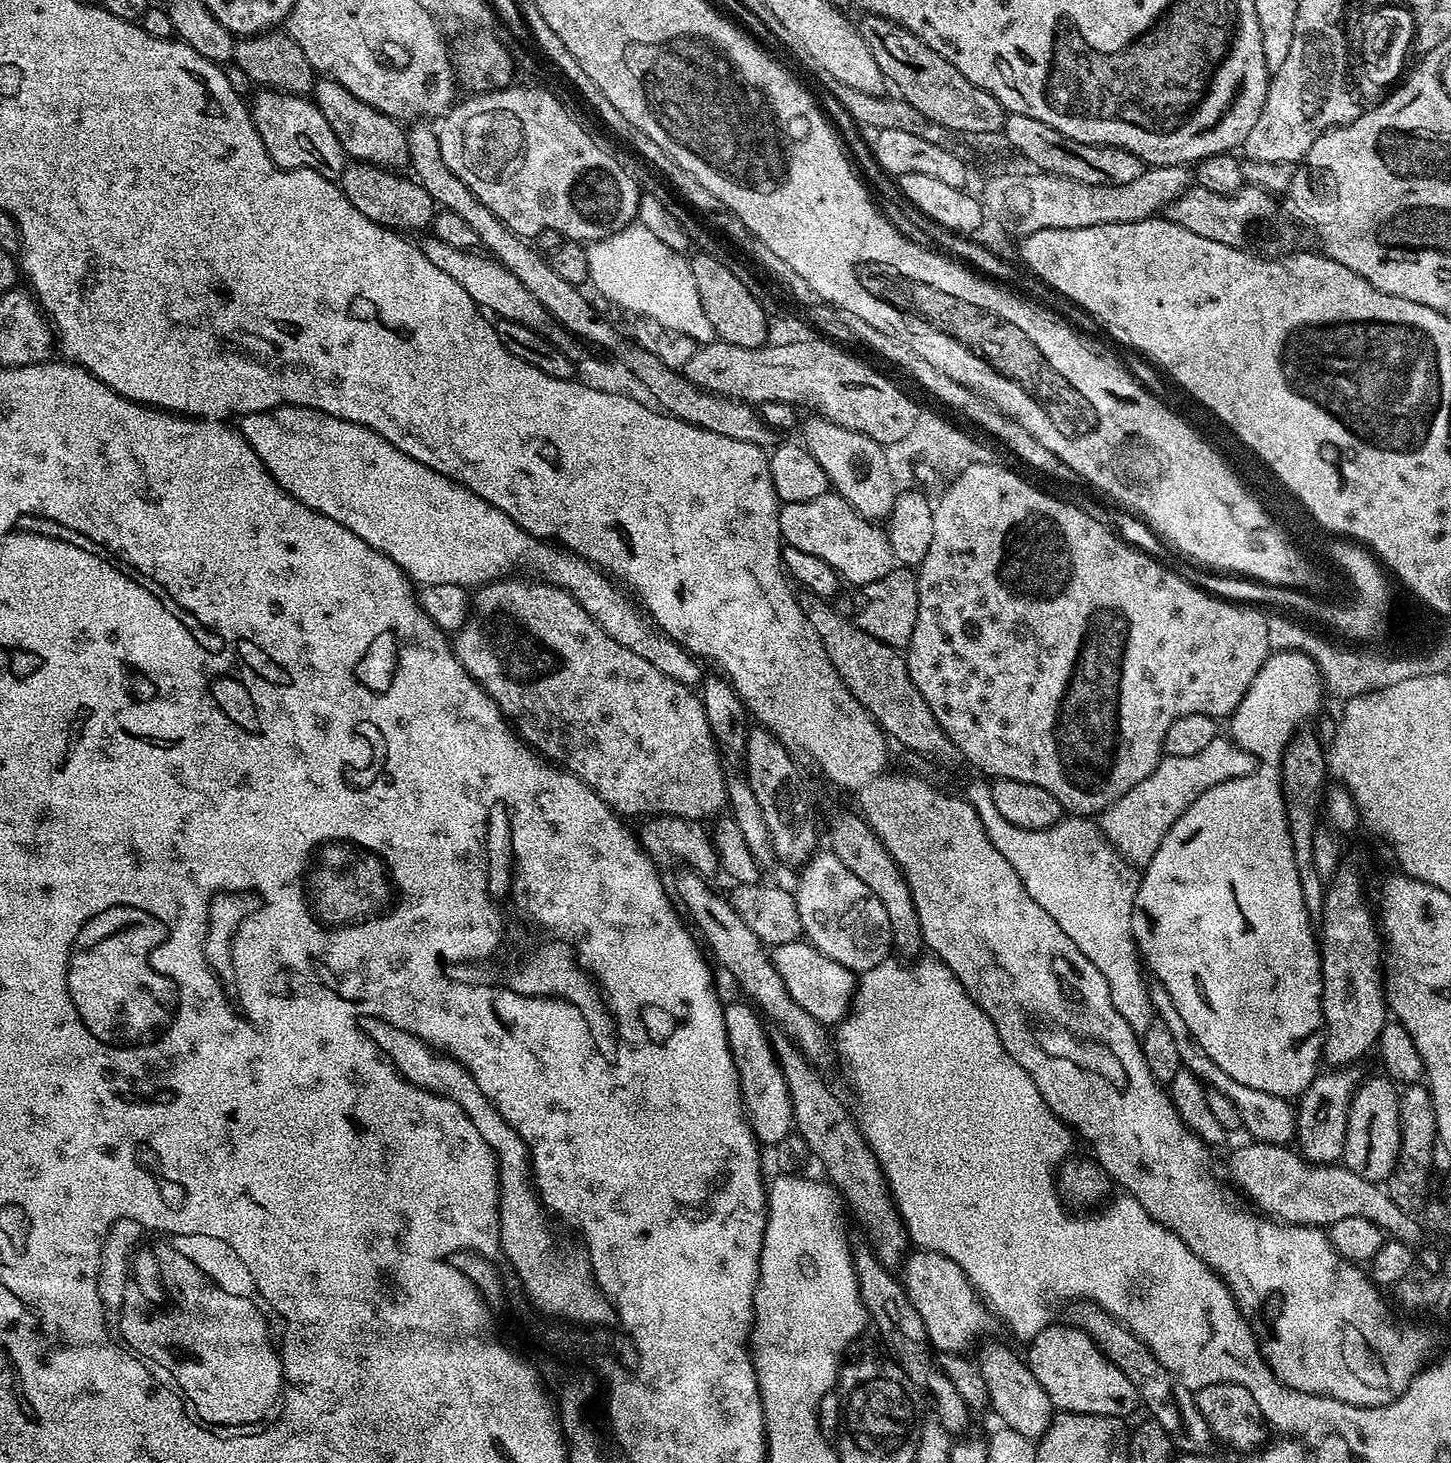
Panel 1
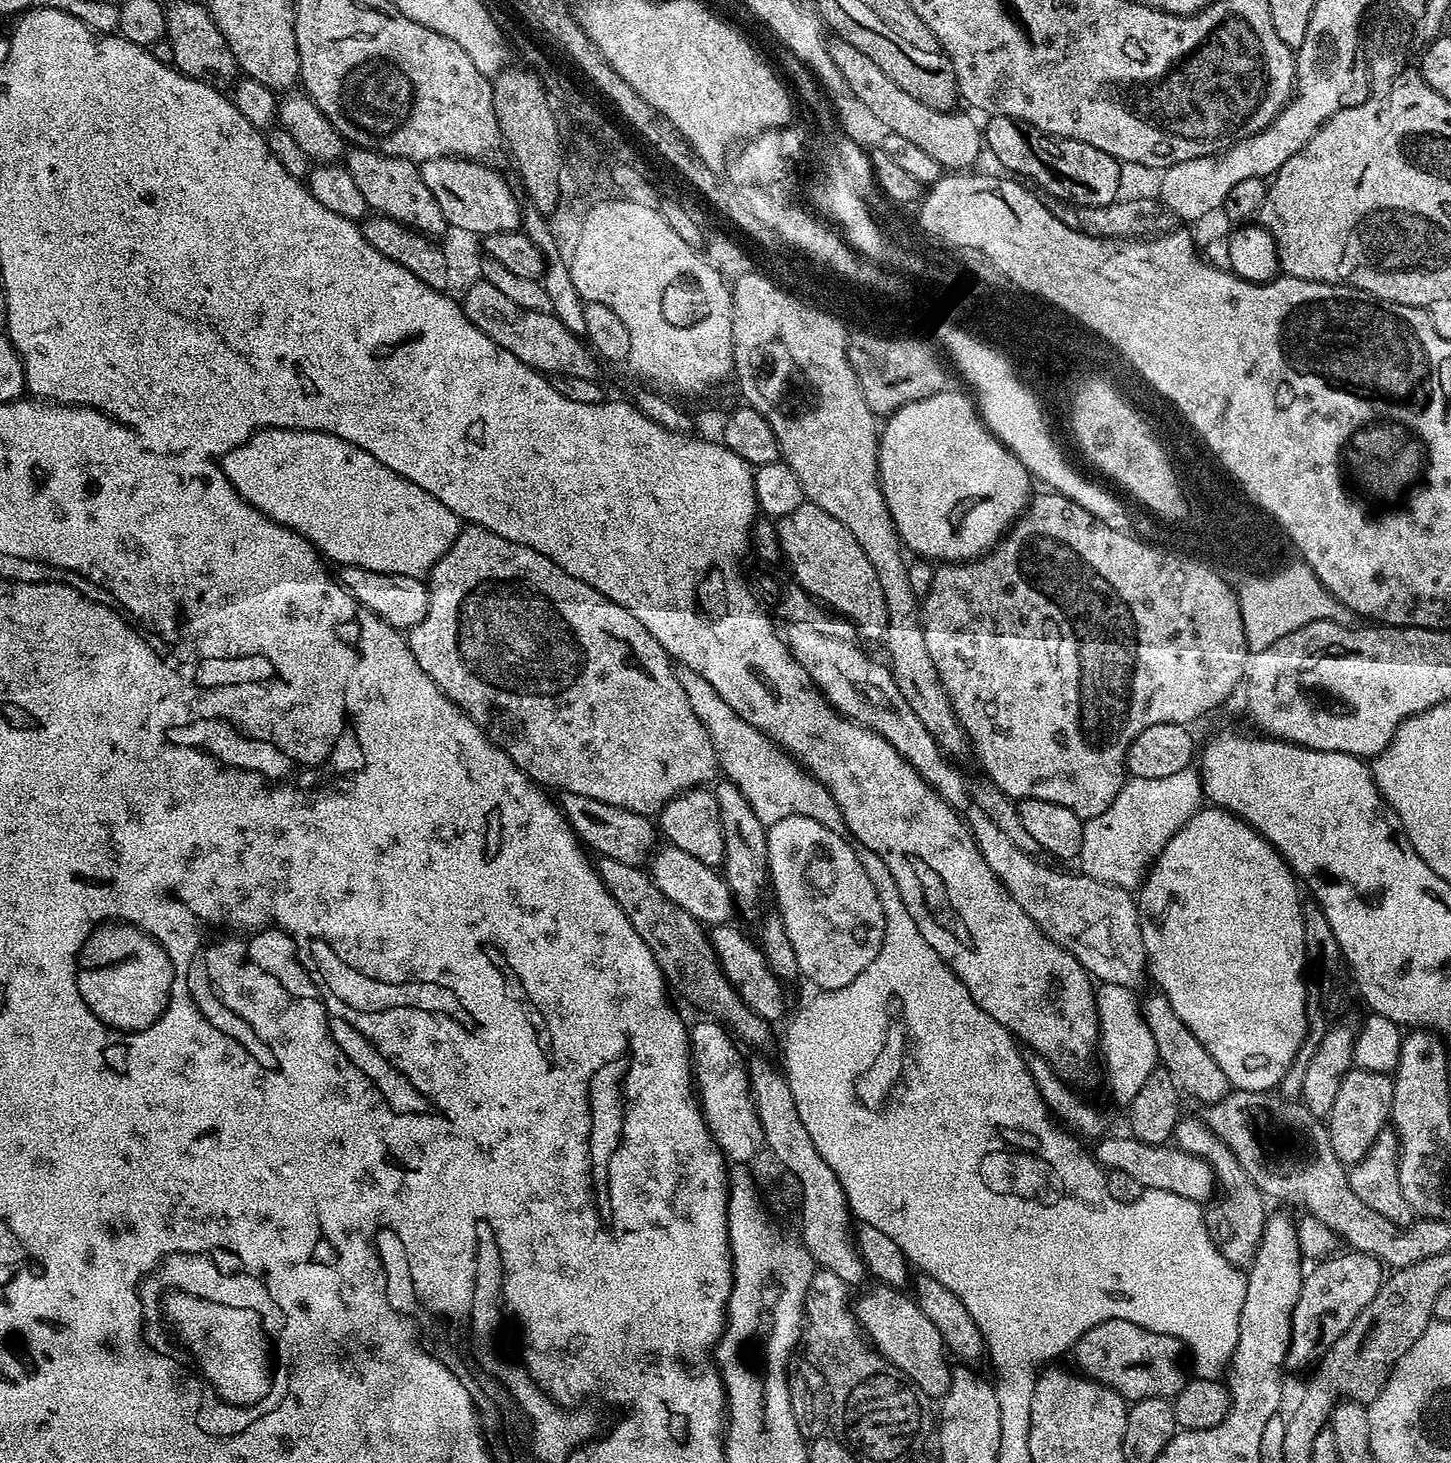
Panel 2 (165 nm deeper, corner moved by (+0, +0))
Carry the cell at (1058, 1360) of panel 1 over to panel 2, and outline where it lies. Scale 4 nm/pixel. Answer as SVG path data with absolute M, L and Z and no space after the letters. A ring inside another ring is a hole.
M1122 1318L1094 1326L1082 1336L1074 1349L1075 1367L1083 1375L1089 1380L1097 1380L1107 1388L1113 1388L1129 1402L1155 1396L1175 1398L1188 1381L1187 1375L1184 1376L1180 1368L1182 1354L1184 1355L1184 1347L1178 1338L1146 1330Z

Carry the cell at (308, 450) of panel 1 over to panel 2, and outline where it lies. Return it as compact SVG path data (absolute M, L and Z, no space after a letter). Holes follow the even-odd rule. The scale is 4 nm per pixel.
M261 428L253 432L252 437L246 443L232 448L224 456L219 457L218 463L241 498L255 505L260 512L266 513L272 520L302 533L307 540L316 545L317 549L329 561L337 560L337 565L340 566L365 568L371 572L381 572L382 574L423 577L431 572L433 566L438 562L438 558L442 558L446 554L446 550L450 550L450 546L456 541L456 535L460 533L462 527L460 517L455 516L445 504L438 502L438 498L434 498L434 494L422 490L422 486L418 486L405 476L400 476L394 470L390 470L390 466L378 462L378 458L374 458L374 454L370 454L357 444L351 444L348 440L338 438L329 432L305 432L302 428Z

